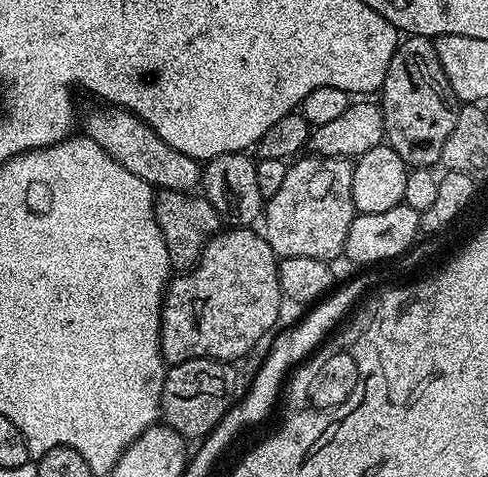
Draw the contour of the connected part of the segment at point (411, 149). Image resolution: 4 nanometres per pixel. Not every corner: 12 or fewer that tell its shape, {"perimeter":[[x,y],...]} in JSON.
{"perimeter":[[430,38],[398,44],[379,90],[385,141],[436,166],[459,102]]}

